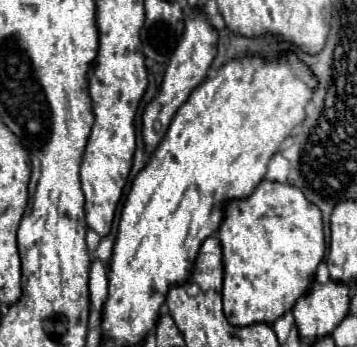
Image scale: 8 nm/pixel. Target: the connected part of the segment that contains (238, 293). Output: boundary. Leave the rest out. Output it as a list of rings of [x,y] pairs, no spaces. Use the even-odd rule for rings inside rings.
[[[263,180],[251,196],[229,200],[223,206],[223,222],[219,226],[219,240],[223,248],[223,310],[233,326],[249,326],[255,322],[273,324],[279,316],[289,312],[295,300],[311,286],[317,264],[325,254],[325,236],[321,210],[305,198],[305,194],[291,184]]]

